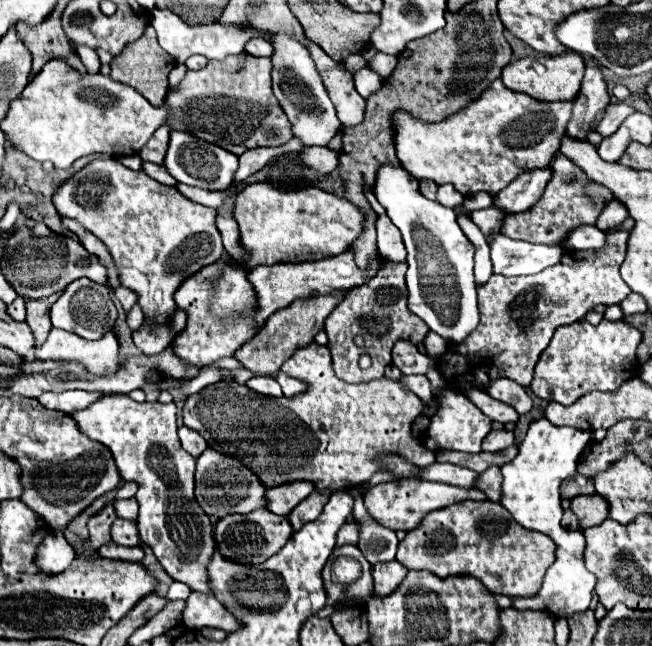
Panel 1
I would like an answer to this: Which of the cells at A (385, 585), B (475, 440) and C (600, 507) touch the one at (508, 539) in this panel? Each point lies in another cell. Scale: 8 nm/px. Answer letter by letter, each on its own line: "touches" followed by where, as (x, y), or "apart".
A: touches (402, 564)
B: apart
C: apart

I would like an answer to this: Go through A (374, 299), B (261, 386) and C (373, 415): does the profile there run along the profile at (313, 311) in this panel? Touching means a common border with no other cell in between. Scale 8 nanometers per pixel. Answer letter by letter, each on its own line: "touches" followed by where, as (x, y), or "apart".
A: touches (333, 308)
B: touches (263, 375)
C: touches (293, 353)

